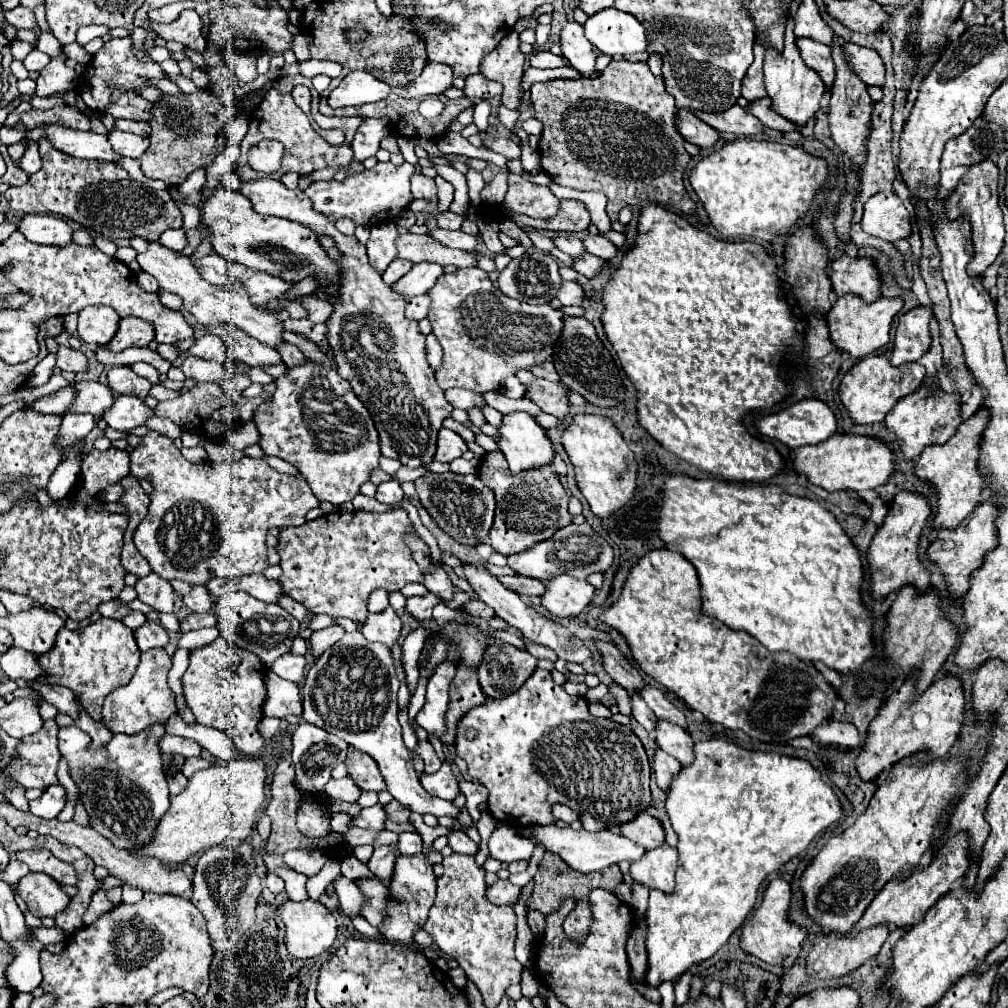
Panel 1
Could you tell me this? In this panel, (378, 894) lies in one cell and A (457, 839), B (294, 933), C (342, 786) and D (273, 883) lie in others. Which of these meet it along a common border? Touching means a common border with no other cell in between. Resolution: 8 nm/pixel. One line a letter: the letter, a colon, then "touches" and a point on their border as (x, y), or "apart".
A: apart
B: apart
C: apart
D: apart

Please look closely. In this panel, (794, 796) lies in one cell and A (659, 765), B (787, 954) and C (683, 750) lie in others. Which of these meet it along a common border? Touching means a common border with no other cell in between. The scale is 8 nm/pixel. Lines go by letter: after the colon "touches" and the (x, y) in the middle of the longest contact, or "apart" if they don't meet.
A: touches (673, 778)
B: touches (748, 916)
C: touches (692, 757)

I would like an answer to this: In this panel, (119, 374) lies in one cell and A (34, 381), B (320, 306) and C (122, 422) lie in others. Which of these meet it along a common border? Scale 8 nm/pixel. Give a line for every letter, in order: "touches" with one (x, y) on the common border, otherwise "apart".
A: apart
B: apart
C: touches (131, 395)

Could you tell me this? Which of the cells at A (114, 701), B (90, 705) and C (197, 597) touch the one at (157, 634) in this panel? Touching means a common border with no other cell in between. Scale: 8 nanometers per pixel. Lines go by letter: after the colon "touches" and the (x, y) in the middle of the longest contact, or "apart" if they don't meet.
A: touches (151, 648)
B: touches (135, 642)
C: apart

